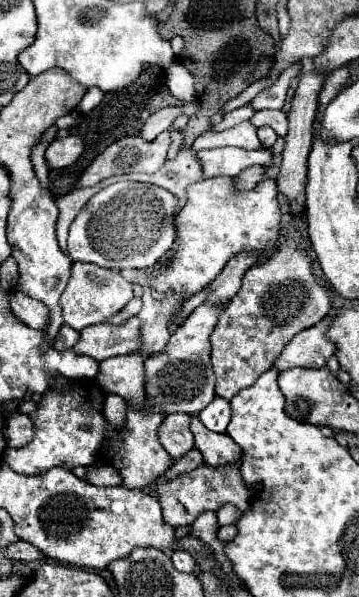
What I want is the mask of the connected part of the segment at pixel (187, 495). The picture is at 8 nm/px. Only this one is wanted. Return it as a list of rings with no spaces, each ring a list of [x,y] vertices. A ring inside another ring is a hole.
[[[202,465],[190,473],[182,473],[170,481],[158,483],[156,485],[156,497],[162,503],[164,521],[172,527],[180,527],[180,525],[192,525],[194,519],[202,511],[218,511],[224,503],[232,503],[238,509],[246,511],[246,509],[250,509],[250,497],[252,495],[240,477],[238,465],[220,467],[220,469],[208,469],[206,465]]]

